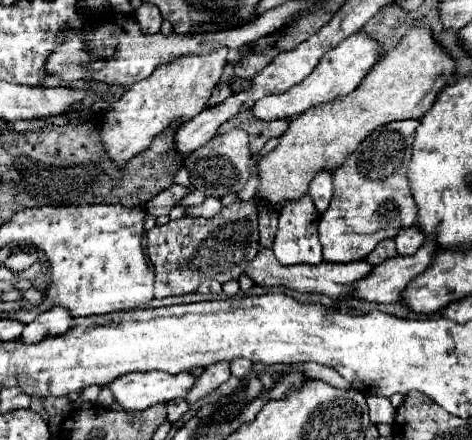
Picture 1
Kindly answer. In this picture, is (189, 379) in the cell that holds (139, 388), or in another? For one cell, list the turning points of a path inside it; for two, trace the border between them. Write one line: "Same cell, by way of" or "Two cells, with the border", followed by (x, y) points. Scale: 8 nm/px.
Same cell, by way of (141, 390)

